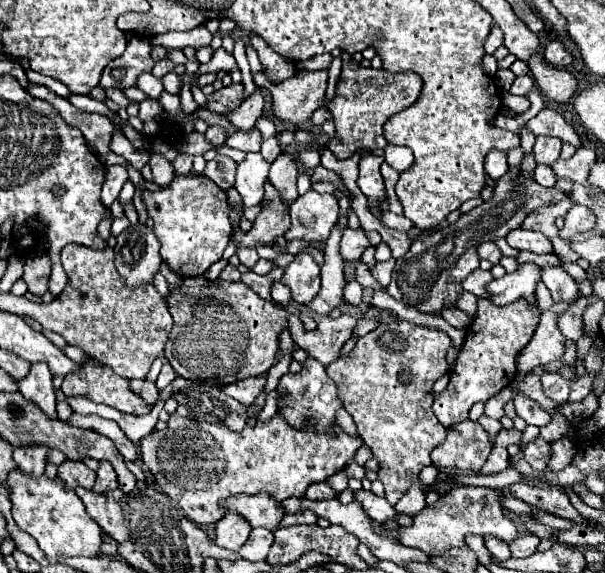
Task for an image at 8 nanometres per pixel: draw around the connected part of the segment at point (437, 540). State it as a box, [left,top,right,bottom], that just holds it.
[398,486,516,556]

